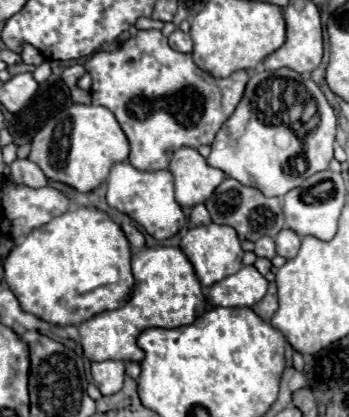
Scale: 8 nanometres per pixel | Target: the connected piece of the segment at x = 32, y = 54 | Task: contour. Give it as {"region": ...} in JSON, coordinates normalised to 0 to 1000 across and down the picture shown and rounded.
{"region":[[[69,108],[57,137],[63,137],[69,151],[92,151],[92,156],[115,156],[115,151],[126,146],[120,127],[115,127],[103,113],[92,113],[92,108]]]}

